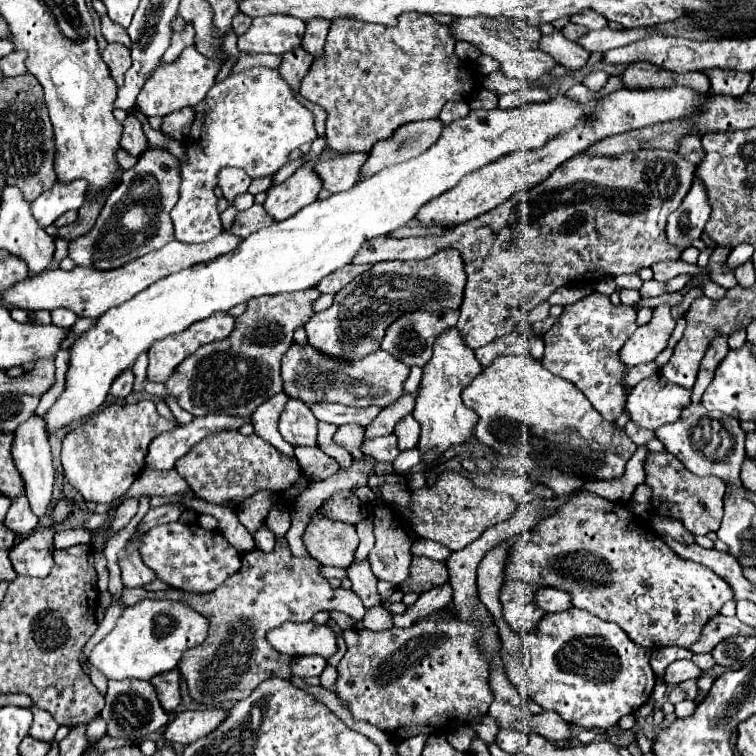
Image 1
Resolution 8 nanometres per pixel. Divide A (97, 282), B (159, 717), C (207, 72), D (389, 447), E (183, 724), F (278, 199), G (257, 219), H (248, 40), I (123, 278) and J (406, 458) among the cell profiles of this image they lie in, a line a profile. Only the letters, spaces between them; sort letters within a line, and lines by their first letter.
A I
B
C
D
E
F
G
H
J

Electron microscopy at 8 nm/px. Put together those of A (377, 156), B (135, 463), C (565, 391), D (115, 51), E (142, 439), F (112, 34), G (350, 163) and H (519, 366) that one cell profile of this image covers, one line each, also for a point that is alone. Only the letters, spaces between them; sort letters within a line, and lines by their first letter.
A
B E
C H
D
F
G

